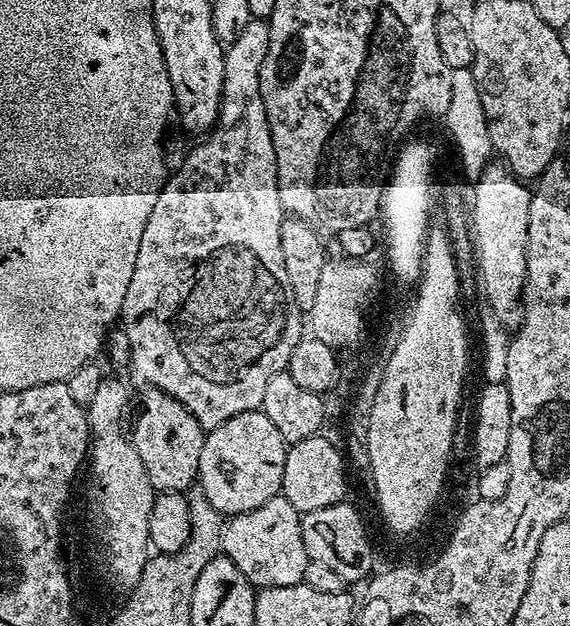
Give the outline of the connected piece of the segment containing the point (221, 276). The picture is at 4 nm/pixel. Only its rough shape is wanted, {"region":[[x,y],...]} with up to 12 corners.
{"region":[[253,18],[119,325],[203,430],[300,343]]}

